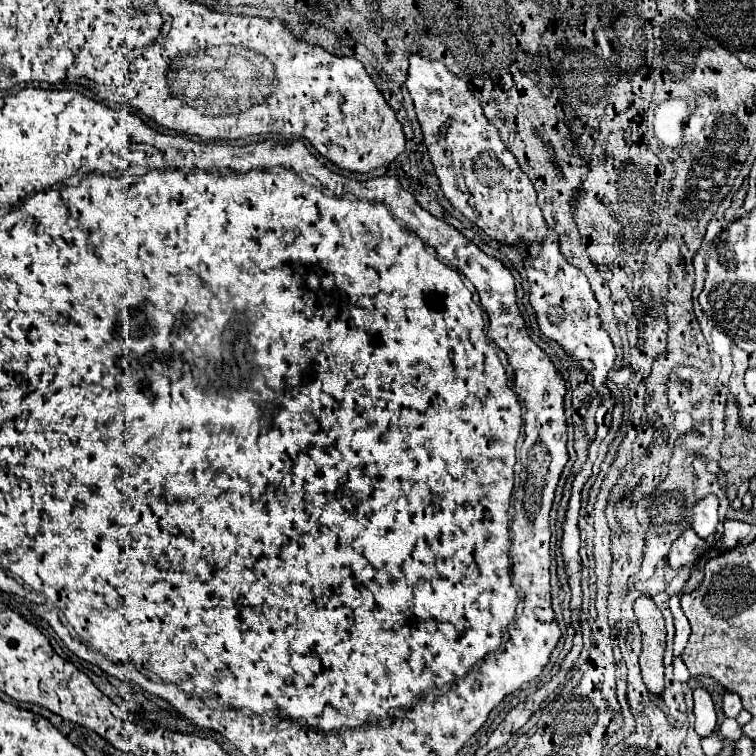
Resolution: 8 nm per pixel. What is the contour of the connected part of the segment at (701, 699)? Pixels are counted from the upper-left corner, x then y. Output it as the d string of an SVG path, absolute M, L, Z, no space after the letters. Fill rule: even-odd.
M704 687L694 689L694 715L696 715L696 733L700 737L712 735L716 727L716 709L712 695Z

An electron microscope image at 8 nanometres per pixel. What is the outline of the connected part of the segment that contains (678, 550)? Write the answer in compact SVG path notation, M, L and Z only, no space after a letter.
M686 529L672 545L672 551L670 551L670 565L674 569L678 567L684 567L684 565L690 565L696 561L696 557L702 553L702 547L704 547L704 541L692 531L692 529Z

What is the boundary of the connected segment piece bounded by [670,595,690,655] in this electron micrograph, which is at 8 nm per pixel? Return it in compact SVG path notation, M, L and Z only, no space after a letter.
M674 595L670 597L670 611L674 615L674 627L676 627L676 637L674 637L674 655L680 655L688 643L688 637L690 637L690 625L688 625L688 619L686 615L682 613L682 607L680 607L680 597Z

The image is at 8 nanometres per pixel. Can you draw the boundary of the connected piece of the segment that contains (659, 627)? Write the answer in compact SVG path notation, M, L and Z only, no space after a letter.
M640 597L634 603L634 613L638 625L642 629L642 653L640 653L640 669L644 685L650 693L664 693L664 665L662 655L666 649L666 627L662 611L650 597Z

